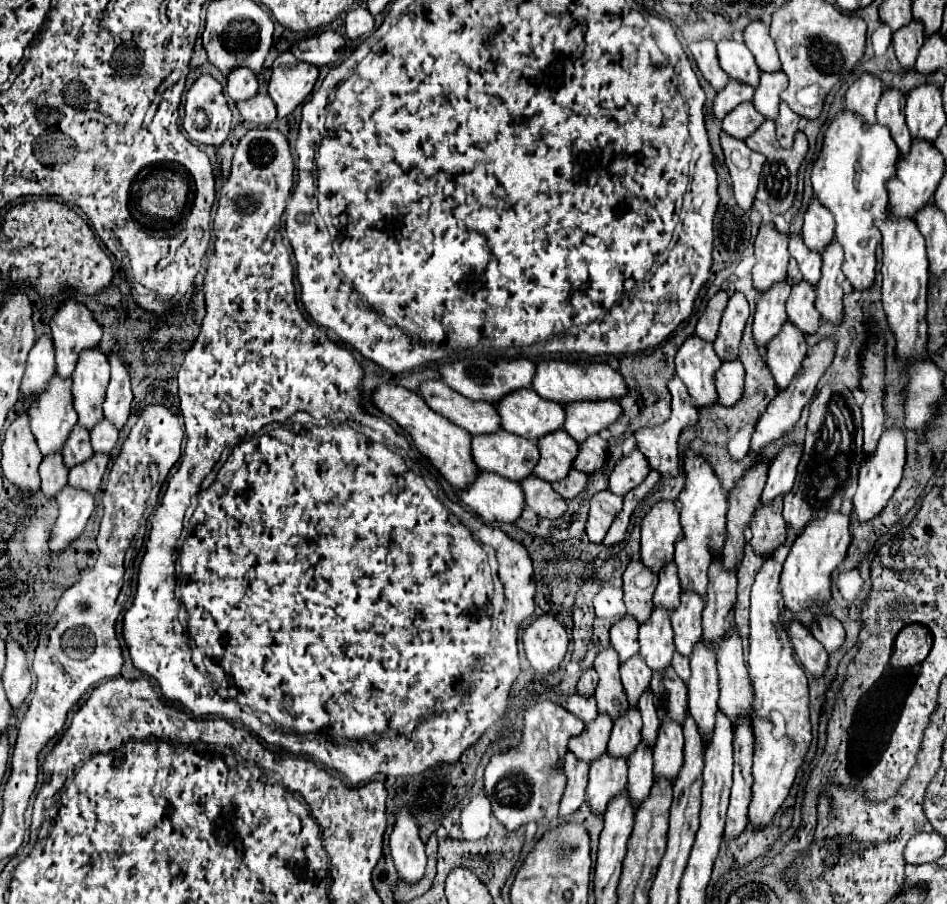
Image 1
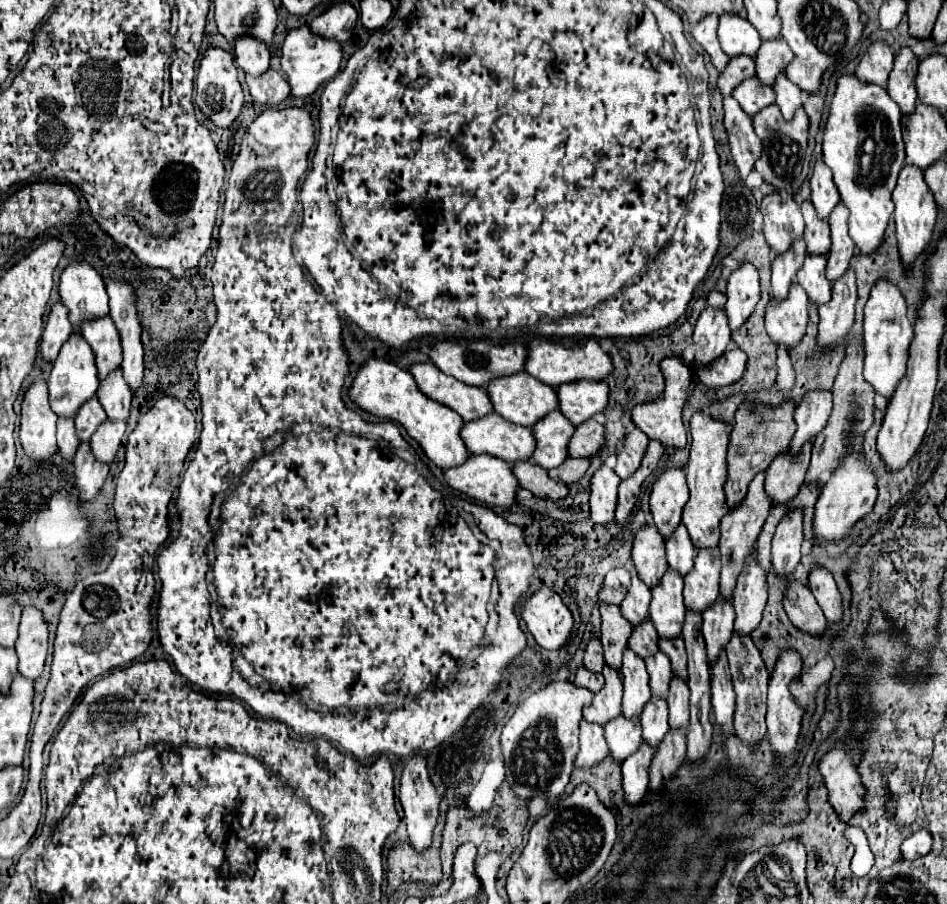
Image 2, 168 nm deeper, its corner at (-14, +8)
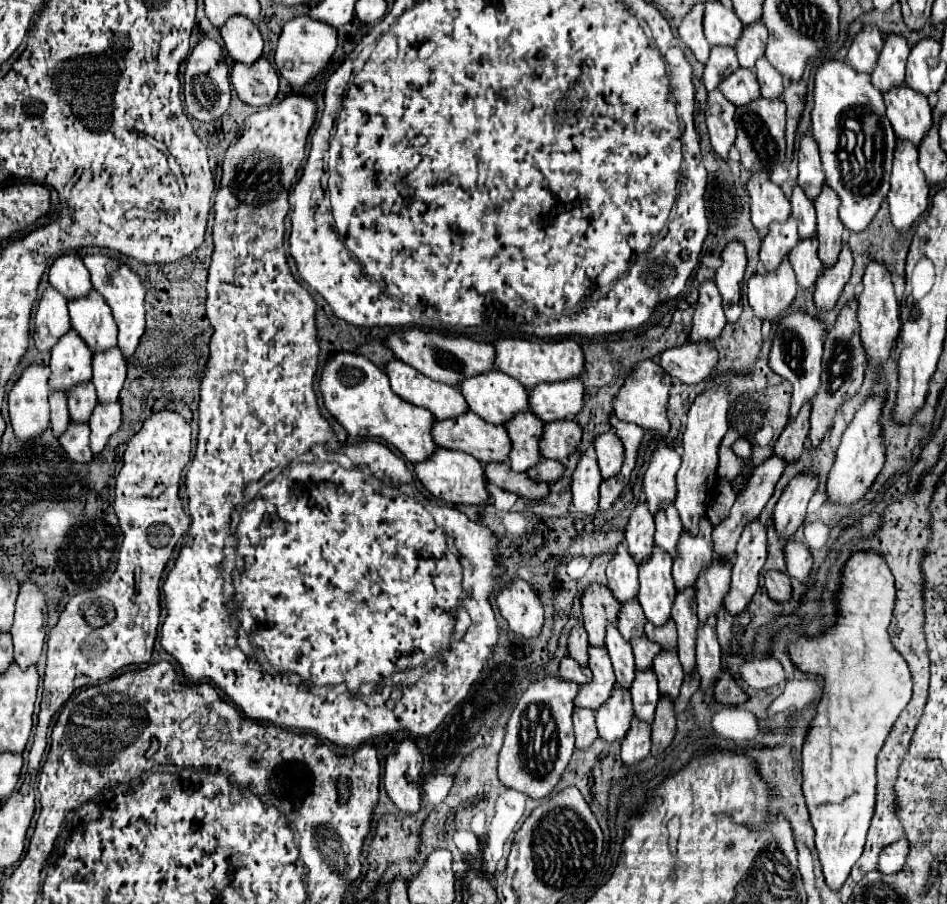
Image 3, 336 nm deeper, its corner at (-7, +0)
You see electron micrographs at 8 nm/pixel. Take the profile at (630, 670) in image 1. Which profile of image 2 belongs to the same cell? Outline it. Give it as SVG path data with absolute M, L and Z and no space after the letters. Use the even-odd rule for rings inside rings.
M646 618L634 626L632 636L628 638L628 648L632 648L636 654L640 654L640 658L646 658L648 654L658 652L658 632L650 618Z

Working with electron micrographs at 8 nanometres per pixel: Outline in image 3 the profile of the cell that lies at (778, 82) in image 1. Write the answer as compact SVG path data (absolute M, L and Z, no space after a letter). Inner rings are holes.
M757 22L753 26L745 26L743 30L743 38L739 40L739 44L735 46L737 50L737 58L739 64L747 70L753 70L757 58L765 56L765 42L767 42L767 30L763 22Z

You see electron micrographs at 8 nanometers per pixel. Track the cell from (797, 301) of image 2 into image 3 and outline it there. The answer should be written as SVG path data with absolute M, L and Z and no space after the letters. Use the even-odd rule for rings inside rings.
M785 258L777 272L755 274L747 284L749 306L763 320L777 320L791 308L797 294L797 282L789 260Z

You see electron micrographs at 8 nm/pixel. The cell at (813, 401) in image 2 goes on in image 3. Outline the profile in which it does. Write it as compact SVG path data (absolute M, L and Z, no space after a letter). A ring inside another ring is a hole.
M803 312L787 314L779 320L777 334L773 338L773 348L769 356L769 366L775 374L783 376L793 384L793 400L791 400L791 418L795 418L805 402L813 402L817 390L821 386L821 356L823 356L823 334L825 326Z

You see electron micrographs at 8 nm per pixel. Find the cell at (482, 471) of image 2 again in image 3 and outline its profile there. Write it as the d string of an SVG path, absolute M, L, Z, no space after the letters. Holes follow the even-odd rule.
M437 448L437 452L427 462L415 464L415 474L435 498L447 504L487 504L489 502L485 468L469 454Z

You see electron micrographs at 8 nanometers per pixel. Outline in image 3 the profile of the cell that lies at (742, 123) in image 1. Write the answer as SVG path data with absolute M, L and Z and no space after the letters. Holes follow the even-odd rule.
M739 68L737 72L729 74L719 84L719 92L735 106L745 106L761 96L759 82L757 82L755 74L751 70L745 70L745 68Z

